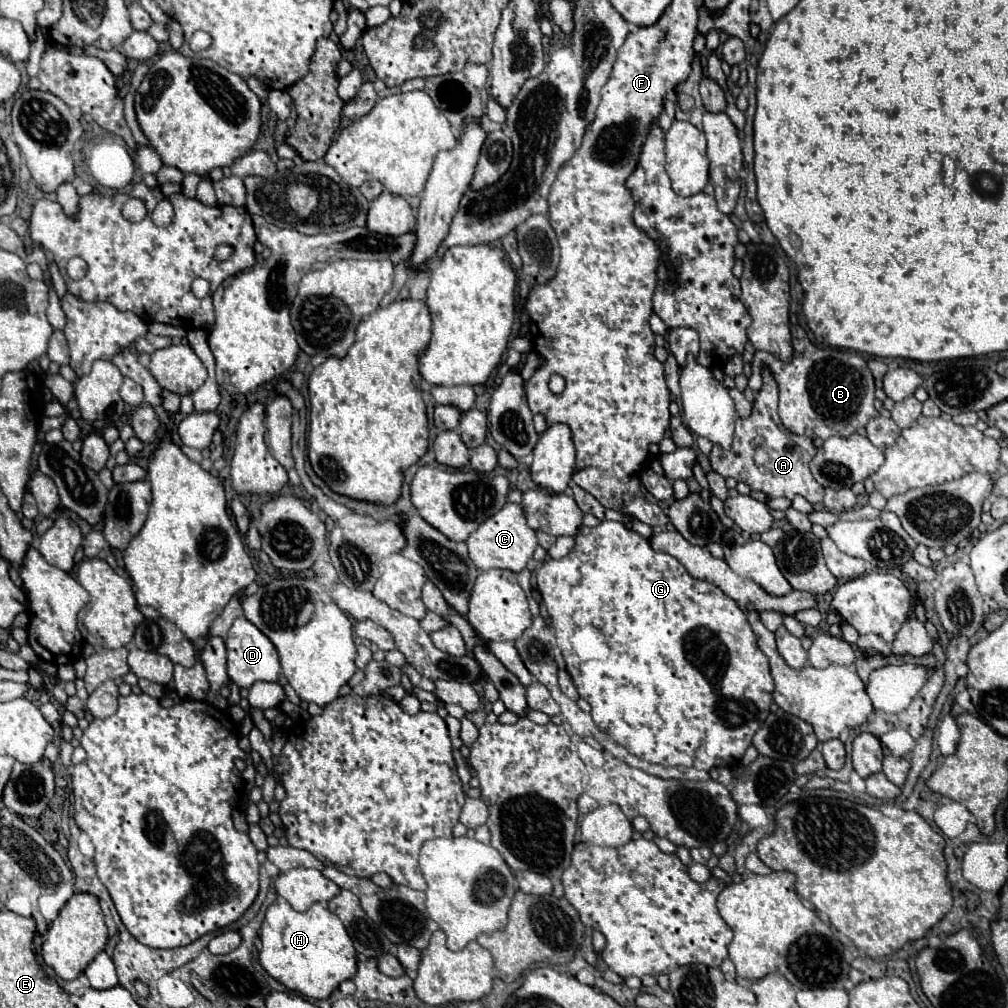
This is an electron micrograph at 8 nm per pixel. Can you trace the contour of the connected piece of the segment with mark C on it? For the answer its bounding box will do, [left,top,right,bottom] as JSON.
[466,503,538,573]

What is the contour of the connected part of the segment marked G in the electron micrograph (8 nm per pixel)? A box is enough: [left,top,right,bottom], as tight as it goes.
[536,521,774,771]

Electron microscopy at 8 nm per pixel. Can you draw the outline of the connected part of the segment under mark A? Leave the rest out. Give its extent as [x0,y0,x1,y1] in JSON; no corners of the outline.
[710,367,824,503]

